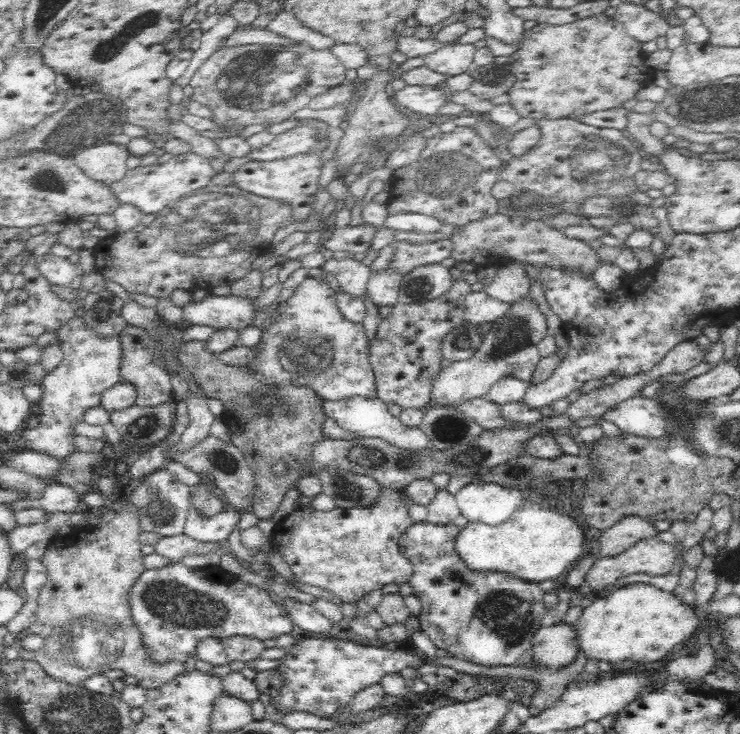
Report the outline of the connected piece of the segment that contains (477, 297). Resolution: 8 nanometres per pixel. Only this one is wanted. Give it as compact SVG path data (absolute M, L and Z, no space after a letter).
M484 291L471 292L465 298L463 320L476 327L484 322L494 322L498 316L504 316L506 310L510 310L510 303L502 302Z

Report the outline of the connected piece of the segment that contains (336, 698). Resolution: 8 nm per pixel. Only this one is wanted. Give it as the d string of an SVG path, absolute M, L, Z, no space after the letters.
M308 635L302 639L302 642L294 643L294 646L289 646L285 650L284 654L281 656L282 662L280 662L280 666L275 668L277 672L280 672L282 676L282 686L271 696L271 703L276 707L276 710L280 710L282 714L288 715L291 712L308 712L308 714L314 714L314 716L320 716L320 718L328 718L328 716L332 716L338 708L344 708L344 706L348 706L348 704L352 703L352 698L356 695L356 692L360 692L360 690L364 690L364 688L368 688L368 685L376 684L380 682L380 678L384 675L388 675L391 673L399 673L404 668L408 668L412 663L420 661L424 658L424 655L419 652L406 652L397 650L396 647L393 649L384 650L384 645L374 643L372 646L360 646L360 641L356 644L354 642L342 642L342 638L324 638L323 635L315 636Z

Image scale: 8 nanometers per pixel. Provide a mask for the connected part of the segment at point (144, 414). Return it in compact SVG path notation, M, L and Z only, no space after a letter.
M168 401L153 407L128 407L109 414L122 441L133 446L150 446L165 440L174 424L175 404Z

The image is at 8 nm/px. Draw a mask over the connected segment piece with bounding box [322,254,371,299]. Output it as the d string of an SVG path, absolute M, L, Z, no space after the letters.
M335 255L324 262L322 269L332 274L340 283L340 289L348 295L362 296L367 293L367 283L371 276L369 266L360 263L351 255Z

